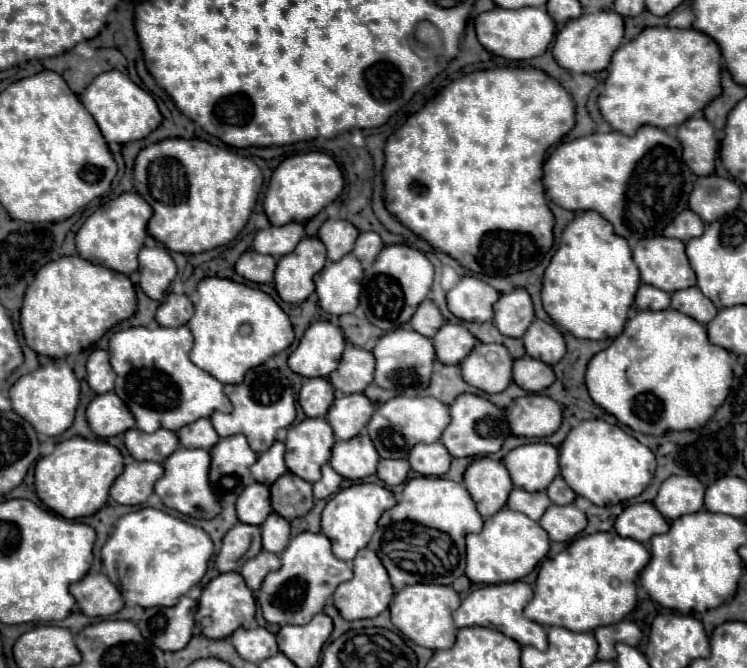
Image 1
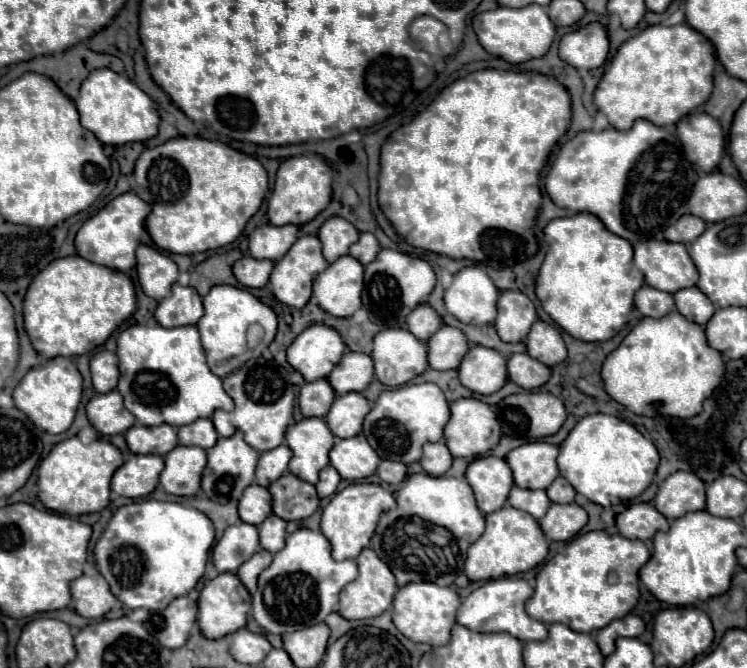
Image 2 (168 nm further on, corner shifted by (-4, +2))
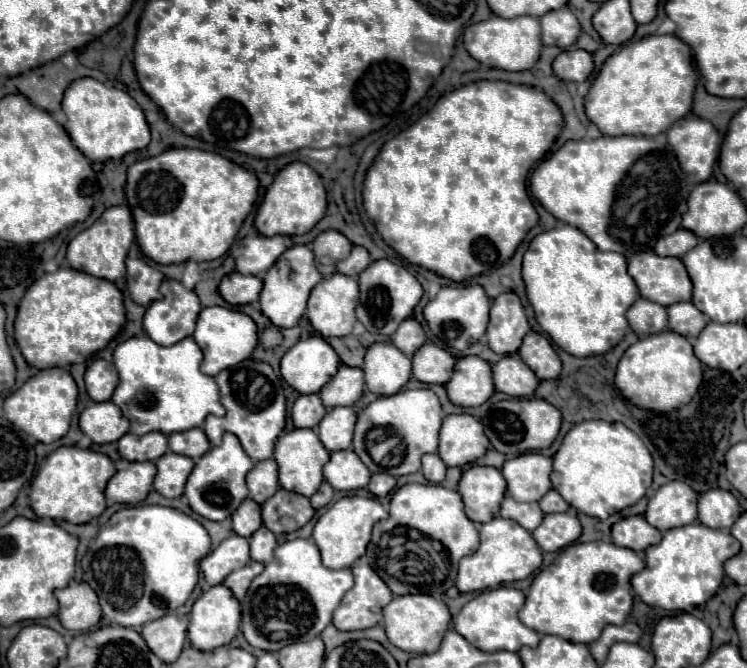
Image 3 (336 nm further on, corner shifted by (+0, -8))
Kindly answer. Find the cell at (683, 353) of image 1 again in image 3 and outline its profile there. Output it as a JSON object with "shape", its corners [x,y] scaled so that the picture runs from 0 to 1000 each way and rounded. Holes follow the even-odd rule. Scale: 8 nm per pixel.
{"shape":[[[901,494],[855,506],[837,524],[823,557],[823,578],[831,590],[847,608],[874,617],[901,617],[922,605],[930,596],[938,569],[941,545],[930,536],[925,512]]]}

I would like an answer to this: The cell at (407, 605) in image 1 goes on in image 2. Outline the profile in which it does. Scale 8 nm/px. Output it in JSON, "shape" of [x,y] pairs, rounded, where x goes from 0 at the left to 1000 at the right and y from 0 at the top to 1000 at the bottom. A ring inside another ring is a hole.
{"shape":[[[558,871],[537,877],[526,895],[526,934],[531,943],[553,958],[574,967],[596,967],[604,958],[604,940],[609,934],[609,916],[617,898],[609,877],[585,877],[580,871]]]}

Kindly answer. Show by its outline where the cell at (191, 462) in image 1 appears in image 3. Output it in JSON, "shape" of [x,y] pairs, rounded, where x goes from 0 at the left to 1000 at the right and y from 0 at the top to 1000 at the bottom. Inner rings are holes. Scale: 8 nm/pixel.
{"shape":[[[224,677],[210,689],[207,734],[221,746],[240,746],[248,737],[248,722],[258,704],[261,692],[242,680]]]}

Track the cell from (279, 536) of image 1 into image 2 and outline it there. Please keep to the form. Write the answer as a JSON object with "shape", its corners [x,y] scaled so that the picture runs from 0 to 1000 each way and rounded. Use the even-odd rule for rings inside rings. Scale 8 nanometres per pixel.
{"shape":[[[357,772],[347,787],[344,787],[344,793],[347,793],[347,814],[349,814],[349,820],[355,820],[357,826],[363,826],[363,829],[368,829],[368,826],[373,826],[379,817],[382,817],[382,778],[376,778],[376,775],[371,775],[371,772]]]}

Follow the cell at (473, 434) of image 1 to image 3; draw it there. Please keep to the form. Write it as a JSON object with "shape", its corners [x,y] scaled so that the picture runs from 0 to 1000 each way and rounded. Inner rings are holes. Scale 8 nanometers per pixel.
{"shape":[[[601,620],[588,647],[588,683],[598,698],[622,698],[655,671],[644,632],[631,620]]]}

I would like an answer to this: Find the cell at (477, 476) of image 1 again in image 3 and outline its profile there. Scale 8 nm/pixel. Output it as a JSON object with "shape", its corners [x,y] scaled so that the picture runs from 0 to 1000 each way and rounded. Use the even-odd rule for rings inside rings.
{"shape":[[[631,698],[614,719],[614,734],[622,754],[622,769],[639,781],[655,781],[668,769],[668,757],[679,737],[679,722],[671,704],[660,698]]]}

